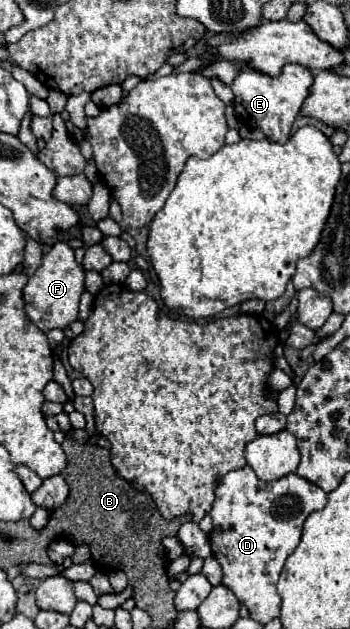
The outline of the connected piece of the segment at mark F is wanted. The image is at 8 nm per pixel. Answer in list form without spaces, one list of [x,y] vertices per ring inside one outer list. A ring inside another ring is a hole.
[[[56,242],[48,254],[44,254],[42,264],[30,276],[28,284],[24,286],[24,302],[26,302],[26,316],[42,330],[64,330],[70,322],[78,318],[78,302],[80,294],[84,292],[84,268],[76,264],[74,250],[66,242]]]

